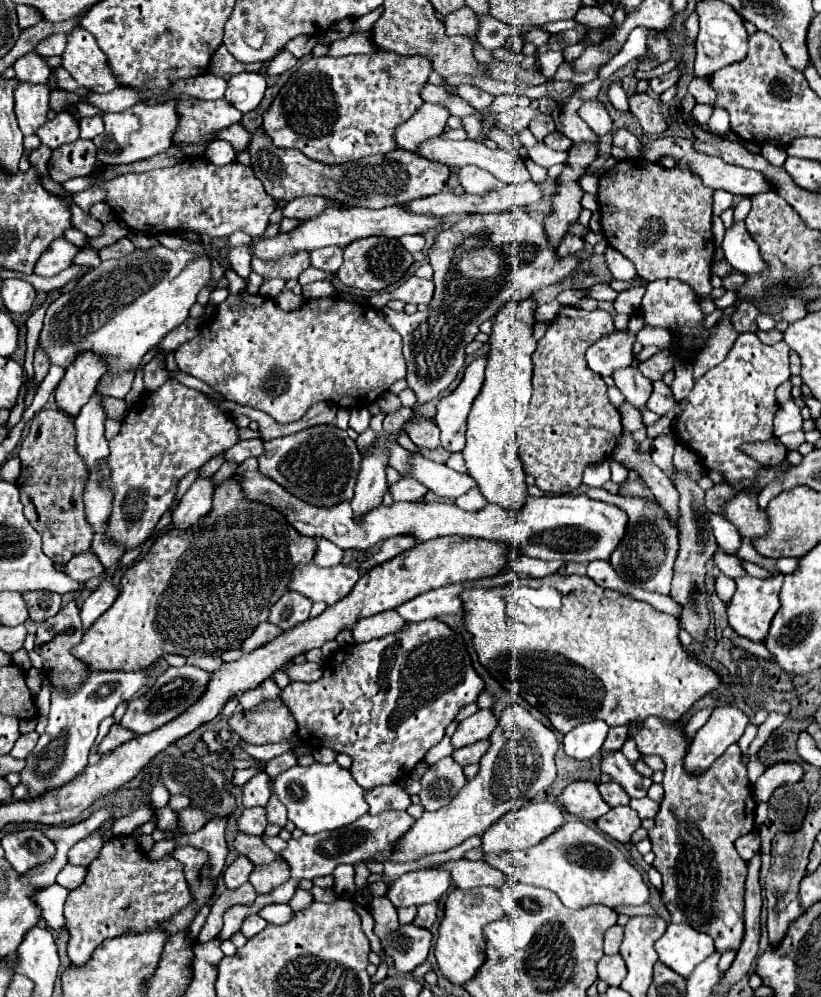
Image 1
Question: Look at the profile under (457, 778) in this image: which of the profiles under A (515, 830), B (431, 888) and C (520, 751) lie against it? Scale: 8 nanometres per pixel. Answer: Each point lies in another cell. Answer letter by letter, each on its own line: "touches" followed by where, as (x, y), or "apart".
A: apart
B: apart
C: touches (449, 802)

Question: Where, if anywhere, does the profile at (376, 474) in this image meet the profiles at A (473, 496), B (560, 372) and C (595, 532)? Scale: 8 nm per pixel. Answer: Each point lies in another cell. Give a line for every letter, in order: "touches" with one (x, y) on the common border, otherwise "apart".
A: apart
B: apart
C: touches (364, 517)

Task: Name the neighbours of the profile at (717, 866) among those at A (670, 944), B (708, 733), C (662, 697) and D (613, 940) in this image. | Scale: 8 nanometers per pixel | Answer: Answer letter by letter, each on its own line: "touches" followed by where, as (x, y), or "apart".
A: touches (698, 930)
B: touches (708, 767)
C: touches (659, 719)
D: apart

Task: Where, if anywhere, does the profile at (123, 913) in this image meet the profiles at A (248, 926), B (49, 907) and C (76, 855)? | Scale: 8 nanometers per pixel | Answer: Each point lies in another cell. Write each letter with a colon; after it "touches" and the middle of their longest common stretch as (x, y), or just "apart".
A: apart
B: touches (63, 910)
C: touches (96, 855)

